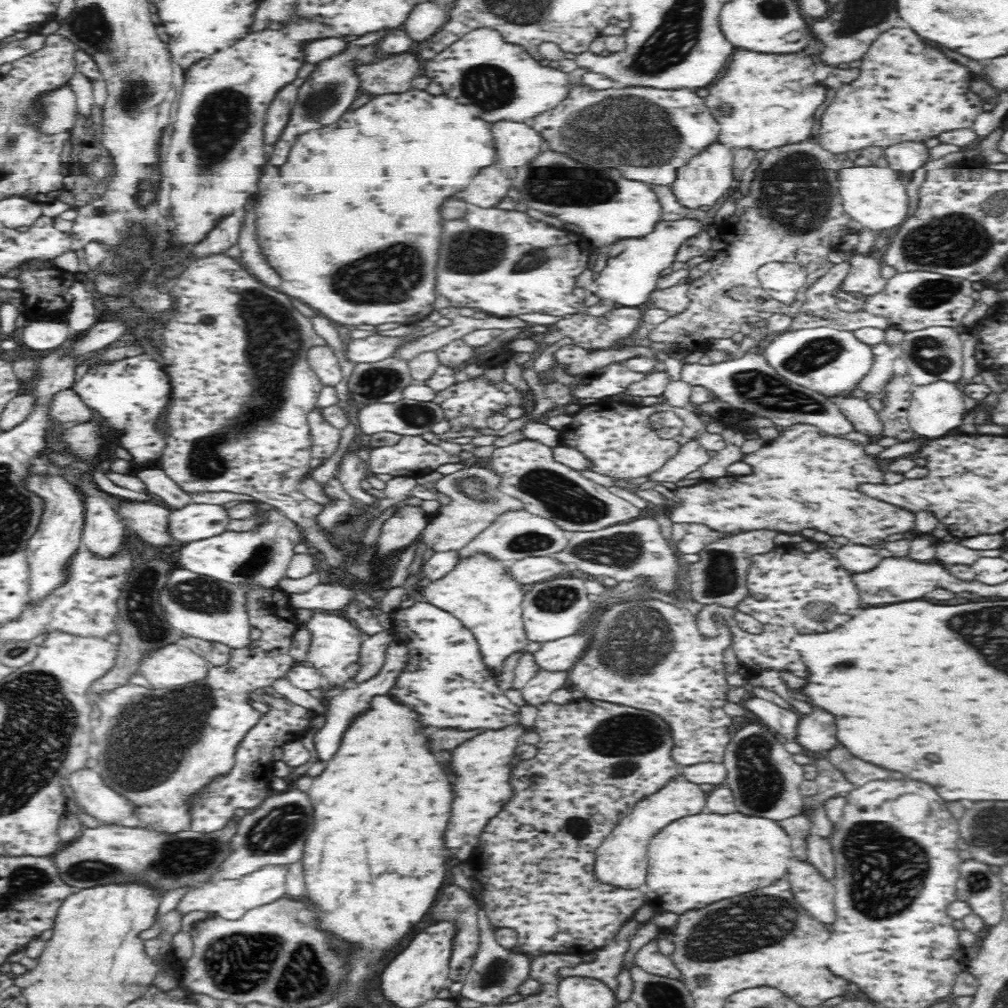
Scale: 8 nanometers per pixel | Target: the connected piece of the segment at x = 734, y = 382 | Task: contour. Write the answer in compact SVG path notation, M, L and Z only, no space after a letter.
M762 350L760 352L747 352L742 358L730 362L725 361L718 364L711 364L709 366L701 365L700 363L684 364L680 380L711 390L720 402L728 404L733 410L762 415L764 418L770 419L776 428L781 430L802 423L816 426L820 432L823 431L828 437L832 438L848 434L848 432L854 432L853 424L849 420L846 420L846 417L839 411L839 408L836 408L829 401L828 397L778 375L776 370L768 363Z

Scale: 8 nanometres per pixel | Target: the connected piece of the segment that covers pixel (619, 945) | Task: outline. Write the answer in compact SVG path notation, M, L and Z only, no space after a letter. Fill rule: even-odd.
M628 919L624 922L617 935L600 950L596 950L596 960L592 964L578 964L572 968L560 968L556 972L558 978L568 976L584 976L584 978L596 978L611 988L614 993L619 989L618 974L622 966L622 958L628 952L629 940L634 930L637 930L640 923L636 919Z

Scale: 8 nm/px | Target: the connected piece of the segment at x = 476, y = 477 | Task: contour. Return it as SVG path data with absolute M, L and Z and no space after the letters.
M485 465L469 466L437 480L431 486L432 489L448 496L451 502L440 507L437 518L428 522L424 527L418 542L436 554L438 552L457 552L503 512L522 509L521 502L507 498L508 496L498 492L498 488L496 488L498 482L500 482L500 478Z

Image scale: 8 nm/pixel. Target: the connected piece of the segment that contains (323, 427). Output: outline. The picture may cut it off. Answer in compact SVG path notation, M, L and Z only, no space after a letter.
M315 407L307 416L310 428L309 455L316 460L328 460L340 446L341 430L323 420L319 408Z

